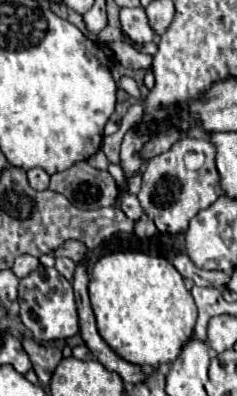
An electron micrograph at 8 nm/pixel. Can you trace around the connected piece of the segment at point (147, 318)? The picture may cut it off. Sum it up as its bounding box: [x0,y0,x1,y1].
[88,251,196,368]

